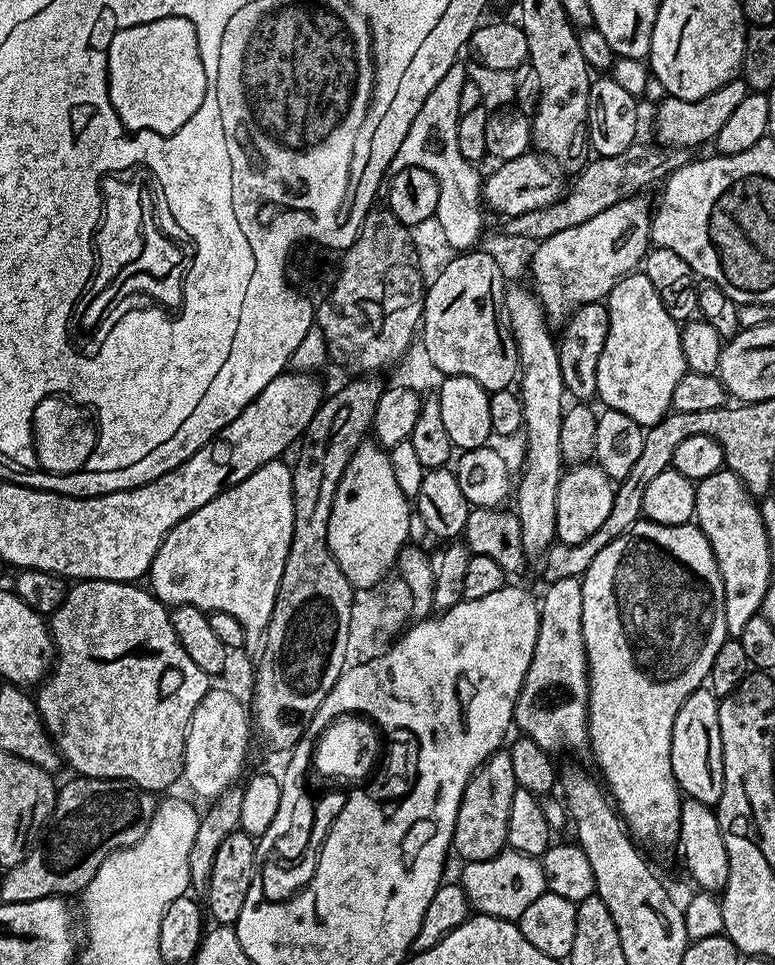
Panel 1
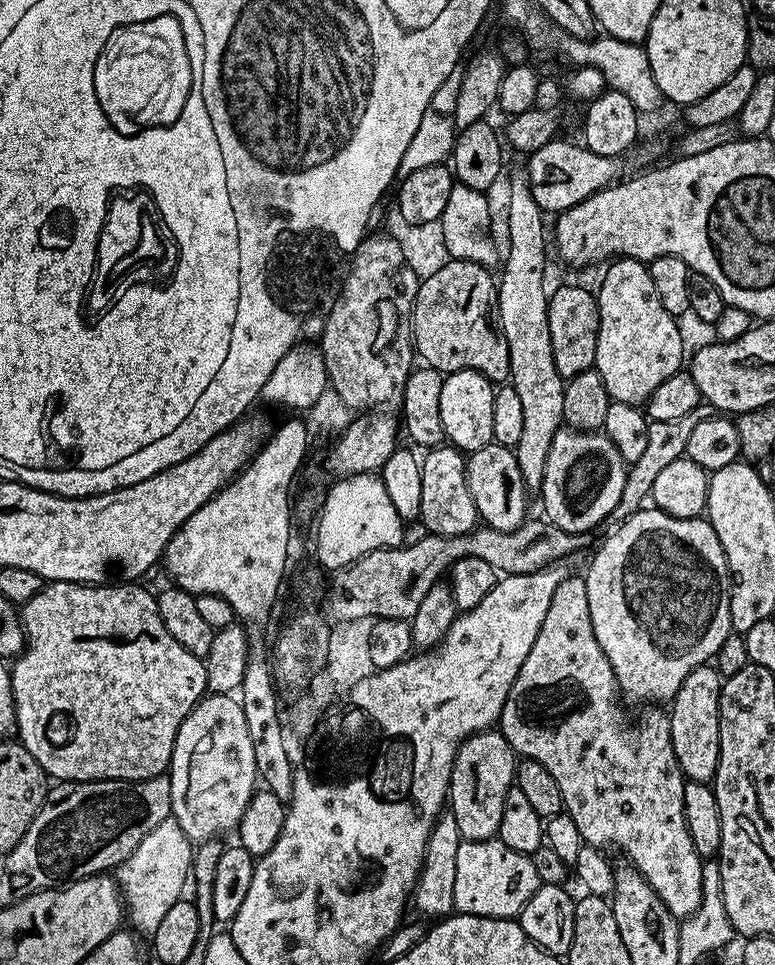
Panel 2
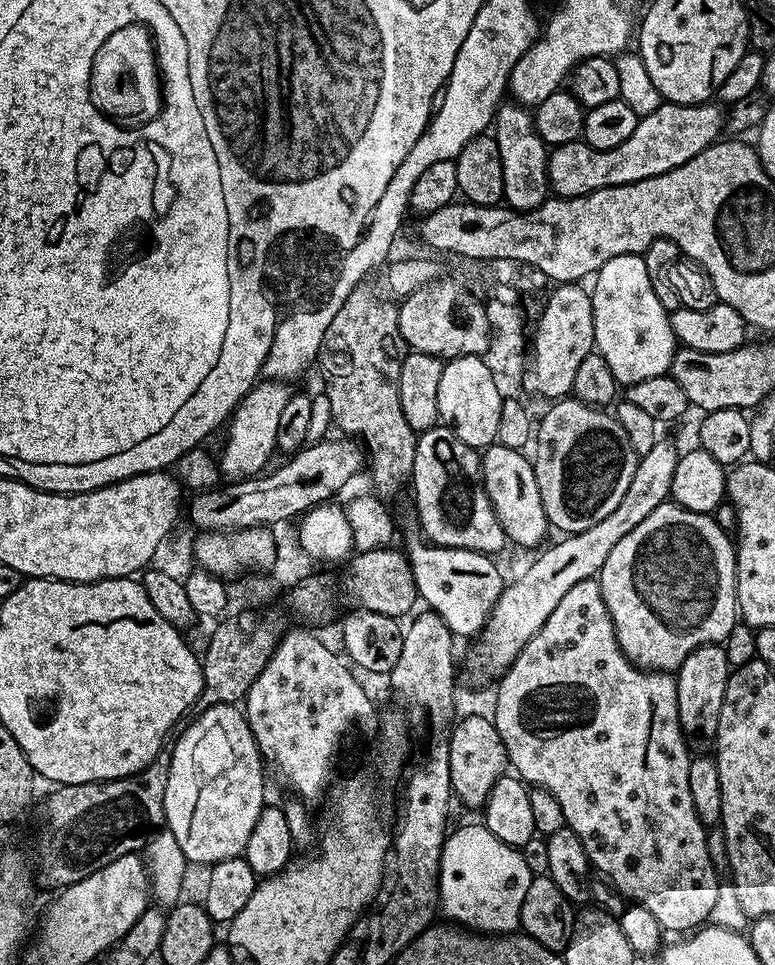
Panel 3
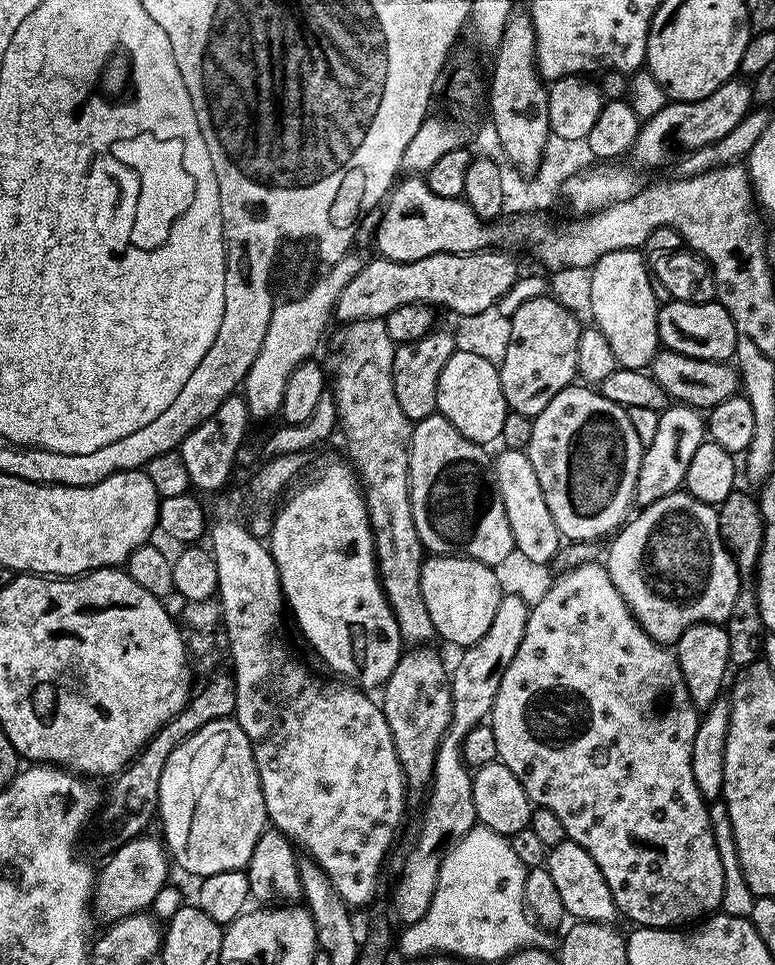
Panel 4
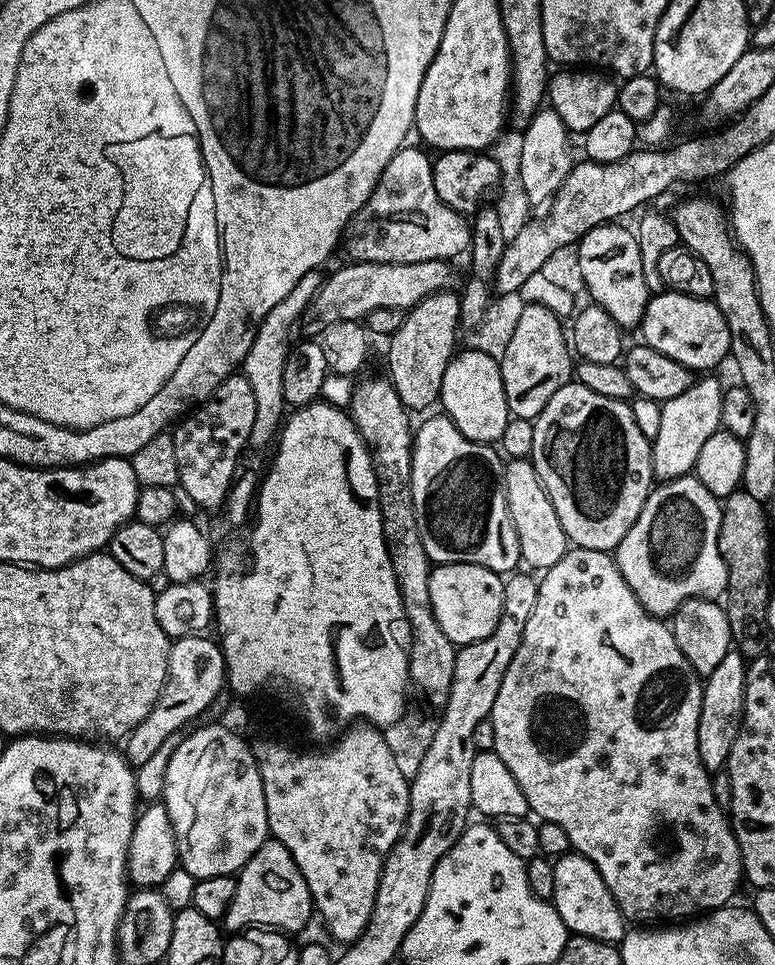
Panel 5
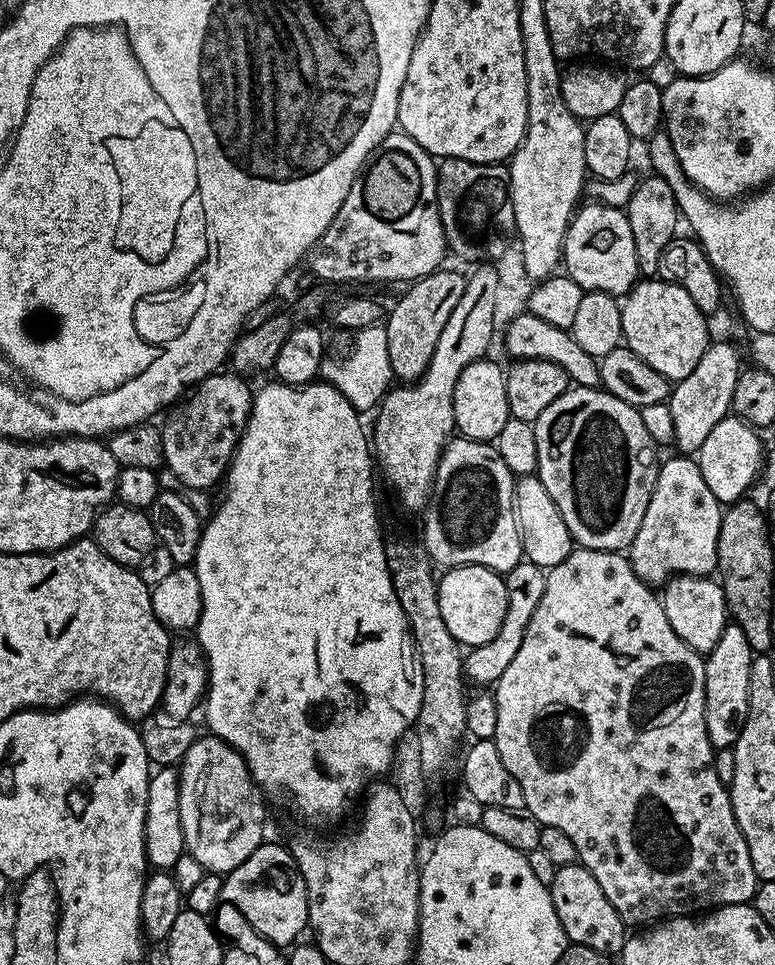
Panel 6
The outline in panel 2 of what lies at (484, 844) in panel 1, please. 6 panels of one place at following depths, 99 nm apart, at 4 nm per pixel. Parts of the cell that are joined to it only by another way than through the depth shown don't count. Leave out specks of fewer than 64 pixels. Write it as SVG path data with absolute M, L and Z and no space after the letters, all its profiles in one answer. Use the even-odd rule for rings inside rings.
M498 730L475 732L462 742L454 758L446 797L450 814L454 822L458 822L461 841L491 840L499 833L502 805L506 802L506 794L514 786L517 763L516 751Z

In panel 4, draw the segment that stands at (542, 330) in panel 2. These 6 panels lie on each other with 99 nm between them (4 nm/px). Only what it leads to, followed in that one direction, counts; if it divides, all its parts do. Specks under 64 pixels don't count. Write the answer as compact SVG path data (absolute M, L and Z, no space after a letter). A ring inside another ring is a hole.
M518 6L511 12L499 45L491 58L493 58L492 77L489 75L486 80L486 104L488 100L488 112L492 115L490 123L492 129L498 134L498 142L504 151L503 159L511 167L517 168L522 175L535 177L539 164L543 160L543 150L551 133L551 126L550 116L547 113L549 85L536 69L536 31L529 9Z

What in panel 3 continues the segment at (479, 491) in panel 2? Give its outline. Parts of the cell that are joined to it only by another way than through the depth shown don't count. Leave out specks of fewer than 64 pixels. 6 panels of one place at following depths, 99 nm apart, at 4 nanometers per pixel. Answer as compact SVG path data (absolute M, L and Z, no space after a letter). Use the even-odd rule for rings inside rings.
M497 442L483 449L480 469L484 489L494 506L494 514L505 537L511 543L513 540L520 548L539 549L545 543L544 535L550 532L550 525L546 510L542 506L542 498L538 494L538 478L532 469L531 459L524 455L521 450L510 450L510 446L502 446Z

